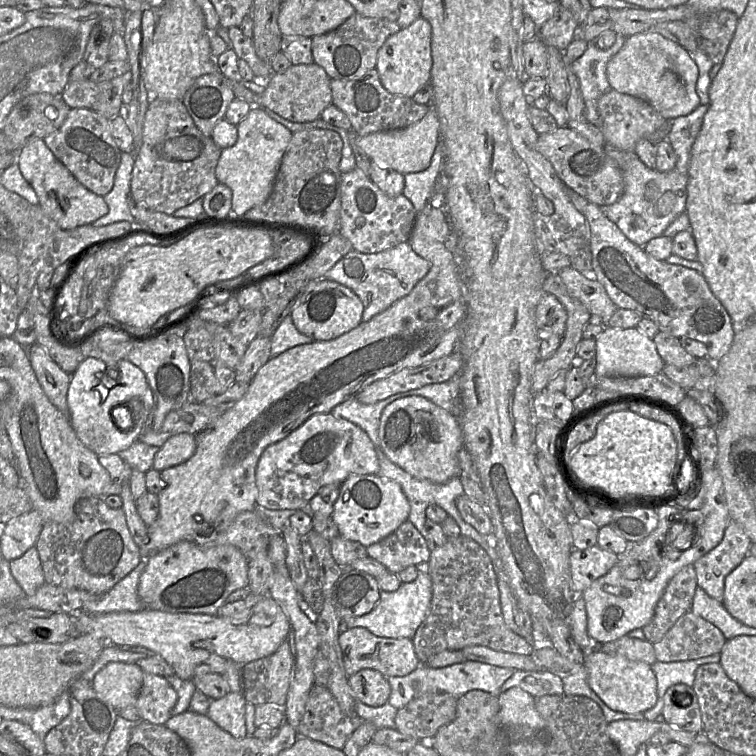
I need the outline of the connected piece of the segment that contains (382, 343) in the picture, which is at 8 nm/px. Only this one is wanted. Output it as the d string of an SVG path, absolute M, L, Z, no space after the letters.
M418 212L408 243L420 257L431 263L429 272L409 294L393 303L368 322L327 341L314 341L272 356L256 373L248 391L230 410L195 434L196 450L186 462L160 471L165 488L158 493L159 514L148 526L149 542L141 546L143 559L181 541L195 542L197 537L219 534L244 511L256 507L256 468L264 450L287 437L315 414L331 413L333 408L355 396L368 385L404 369L415 368L458 349L460 327L467 314L465 284L454 251L432 235L428 215Z

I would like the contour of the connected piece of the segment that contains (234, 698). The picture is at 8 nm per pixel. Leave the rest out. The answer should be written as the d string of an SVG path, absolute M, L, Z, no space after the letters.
M230 691L220 699L211 699L206 715L233 737L243 739L247 737L246 703L242 693Z

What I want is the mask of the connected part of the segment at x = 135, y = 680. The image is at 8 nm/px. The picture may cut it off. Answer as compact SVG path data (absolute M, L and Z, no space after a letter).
M110 662L92 680L96 693L117 711L135 706L144 672L135 663Z

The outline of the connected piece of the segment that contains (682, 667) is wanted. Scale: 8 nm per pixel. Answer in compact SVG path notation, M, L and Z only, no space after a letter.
M718 653L694 660L675 662L656 661L652 664L651 669L657 680L657 702L651 709L644 712L644 719L655 721L661 714L664 705L664 695L670 686L683 683L692 687L697 668L708 663L719 663L720 658L720 653Z

